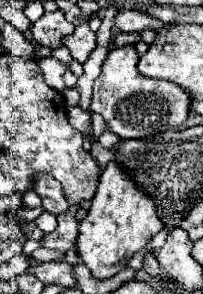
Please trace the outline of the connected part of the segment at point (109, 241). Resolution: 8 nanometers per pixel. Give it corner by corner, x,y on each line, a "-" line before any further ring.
109,162
99,176
97,192
91,200
87,216
79,224
77,248
83,264
93,272
95,278
109,278
125,268
127,260
145,248
145,244
163,230
163,220
157,214
155,200
141,190
131,174
119,166
119,162

